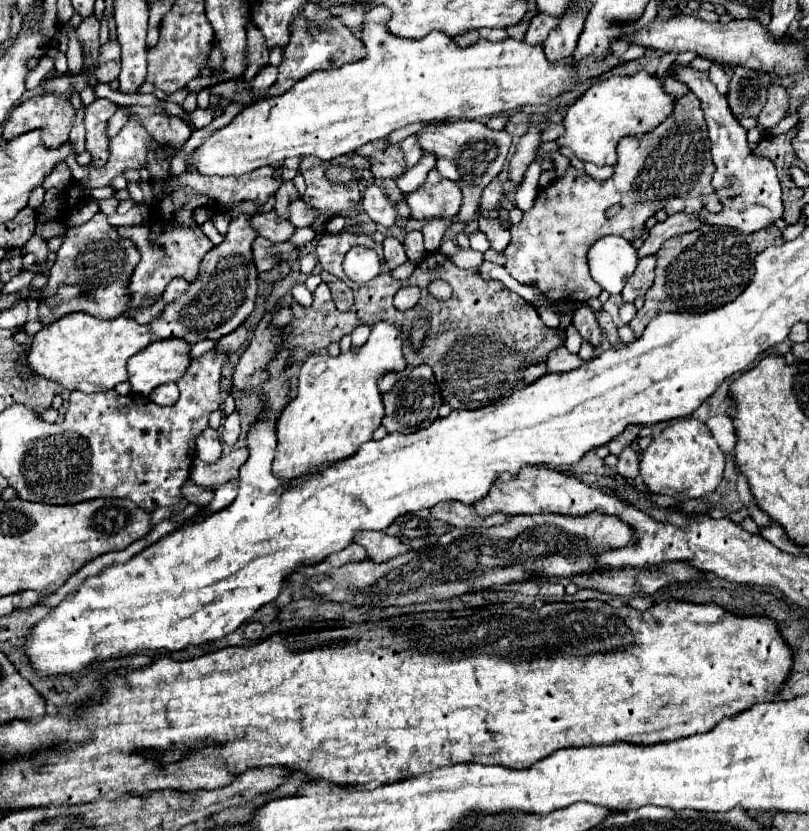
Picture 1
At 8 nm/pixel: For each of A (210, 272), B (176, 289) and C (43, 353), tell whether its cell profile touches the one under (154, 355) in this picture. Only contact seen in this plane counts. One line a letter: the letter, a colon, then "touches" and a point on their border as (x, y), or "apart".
A: touches (175, 337)
B: apart
C: touches (132, 356)

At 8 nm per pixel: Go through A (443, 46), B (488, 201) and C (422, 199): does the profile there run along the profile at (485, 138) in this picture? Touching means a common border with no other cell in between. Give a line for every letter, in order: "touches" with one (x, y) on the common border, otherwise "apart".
A: touches (460, 120)
B: touches (482, 192)
C: touches (455, 184)

